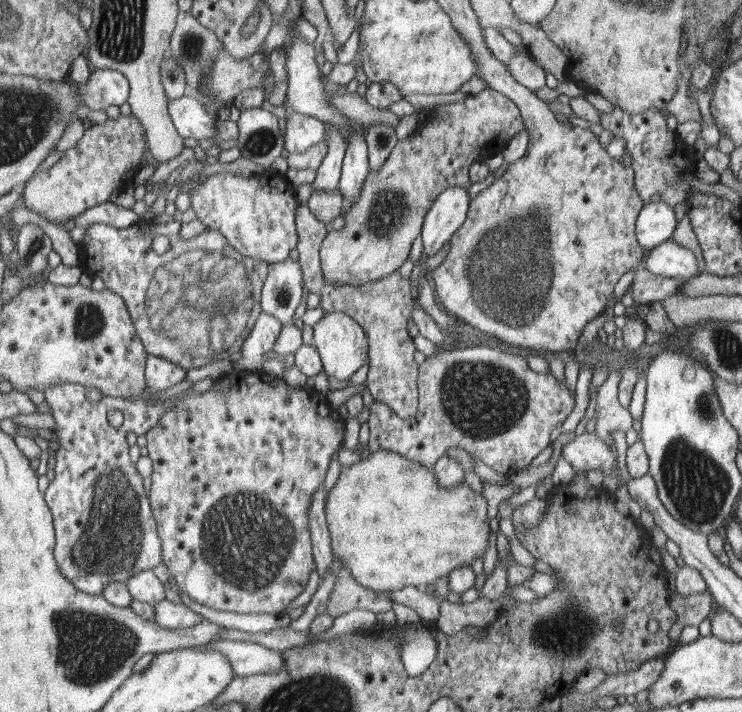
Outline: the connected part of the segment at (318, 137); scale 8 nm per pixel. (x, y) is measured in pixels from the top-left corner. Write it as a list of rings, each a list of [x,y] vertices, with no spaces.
[[[288,113],[286,123],[285,149],[290,153],[301,153],[325,141],[328,126],[318,117],[304,113]]]

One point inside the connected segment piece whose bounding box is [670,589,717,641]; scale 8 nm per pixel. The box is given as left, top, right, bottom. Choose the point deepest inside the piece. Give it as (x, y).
(691, 610)

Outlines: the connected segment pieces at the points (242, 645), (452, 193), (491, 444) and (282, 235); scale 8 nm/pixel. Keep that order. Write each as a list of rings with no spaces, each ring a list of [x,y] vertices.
[[[214,641],[208,643],[206,649],[216,649],[217,652],[229,658],[236,677],[270,675],[280,673],[285,668],[282,653],[254,642]]]
[[[460,186],[448,188],[438,196],[421,228],[423,254],[432,257],[450,241],[450,236],[466,223],[472,203],[470,192]]]
[[[482,345],[476,346],[476,348],[462,348],[460,346],[454,350],[438,352],[436,356],[429,356],[424,362],[422,362],[421,376],[420,380],[418,380],[418,388],[421,388],[421,406],[412,418],[403,419],[398,416],[398,414],[394,414],[394,410],[390,408],[390,406],[386,406],[386,404],[382,404],[382,402],[374,401],[369,407],[370,412],[368,422],[370,435],[367,444],[368,449],[371,453],[378,452],[378,450],[390,450],[392,452],[396,452],[402,457],[405,457],[407,460],[417,461],[427,467],[433,467],[442,456],[446,455],[446,451],[449,448],[462,448],[462,450],[466,450],[466,452],[470,453],[472,457],[480,459],[482,463],[492,468],[492,470],[508,475],[512,471],[529,466],[532,460],[540,454],[540,450],[544,450],[544,448],[548,446],[548,438],[550,438],[552,430],[556,428],[556,424],[564,422],[564,418],[572,412],[575,405],[576,394],[572,394],[572,392],[568,394],[568,392],[566,392],[566,387],[568,387],[566,386],[566,380],[558,380],[558,383],[562,383],[562,386],[556,386],[556,380],[554,380],[554,375],[552,375],[550,371],[532,371],[532,369],[530,369],[527,365],[526,357],[521,355],[515,356],[512,353],[508,354],[497,346]]]
[[[266,170],[254,178],[242,178],[230,172],[207,177],[189,191],[190,207],[207,230],[221,232],[234,248],[251,258],[269,264],[289,258],[288,254],[298,240],[294,226],[297,211],[294,188],[288,186],[282,174],[269,174]]]

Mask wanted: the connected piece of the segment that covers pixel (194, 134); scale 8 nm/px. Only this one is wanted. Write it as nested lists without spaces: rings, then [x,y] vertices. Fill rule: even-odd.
[[[184,95],[168,102],[169,115],[182,138],[214,138],[218,134],[216,117],[206,111],[204,104],[196,98]]]

